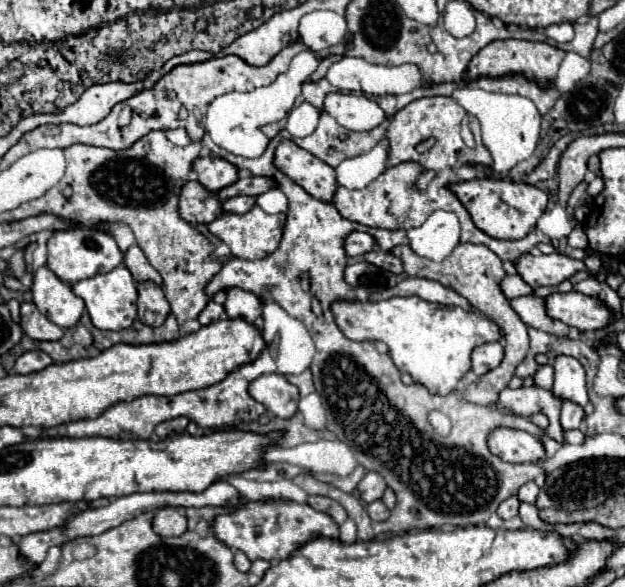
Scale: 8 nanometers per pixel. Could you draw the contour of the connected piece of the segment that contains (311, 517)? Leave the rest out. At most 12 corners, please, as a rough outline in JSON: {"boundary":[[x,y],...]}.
{"boundary":[[248,502],[214,530],[250,560],[278,562],[338,524],[308,504]]}

